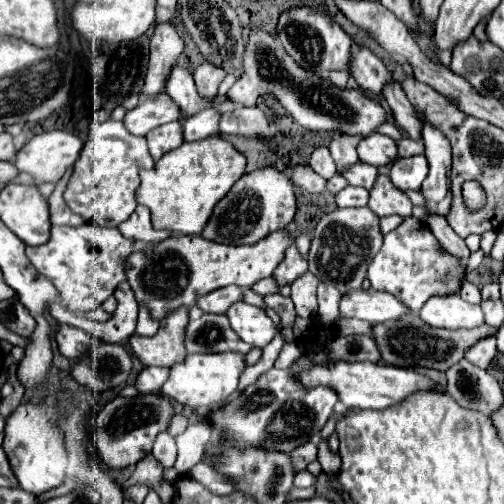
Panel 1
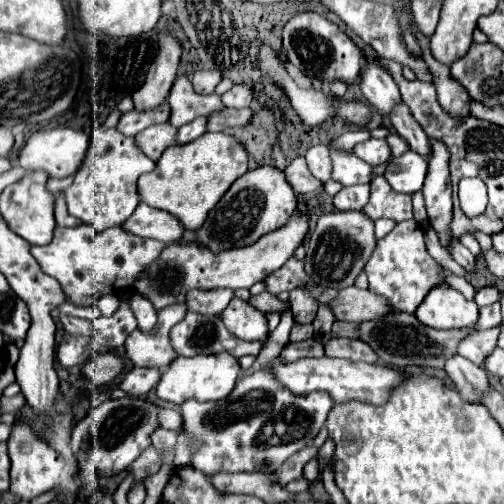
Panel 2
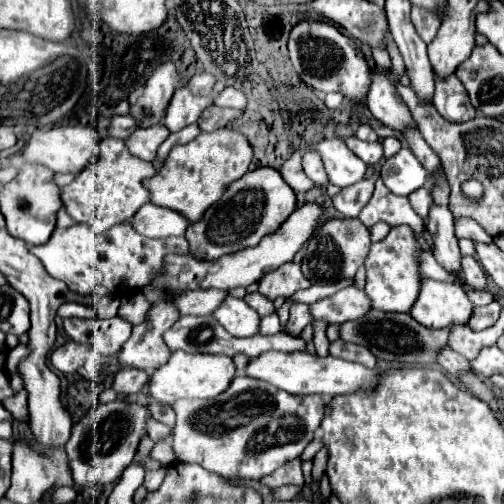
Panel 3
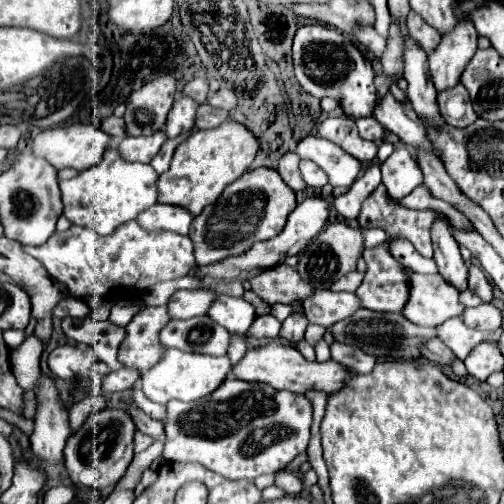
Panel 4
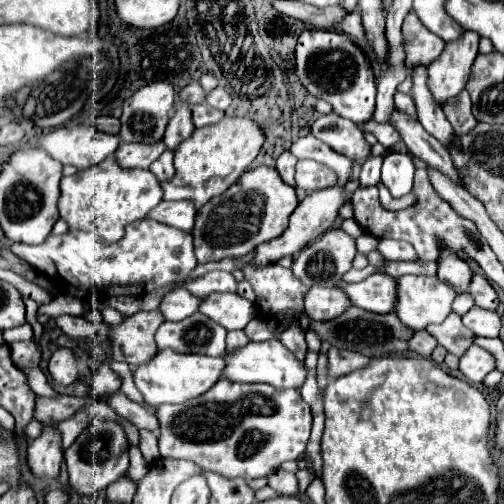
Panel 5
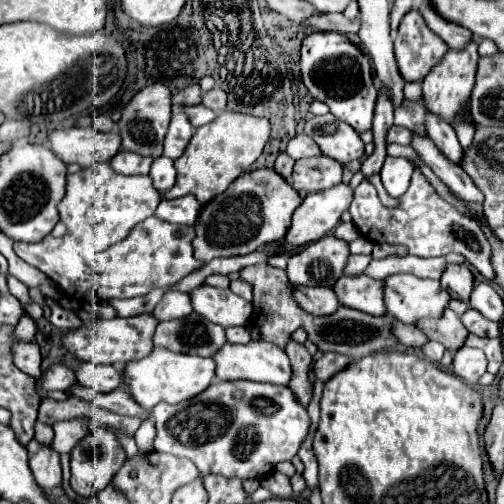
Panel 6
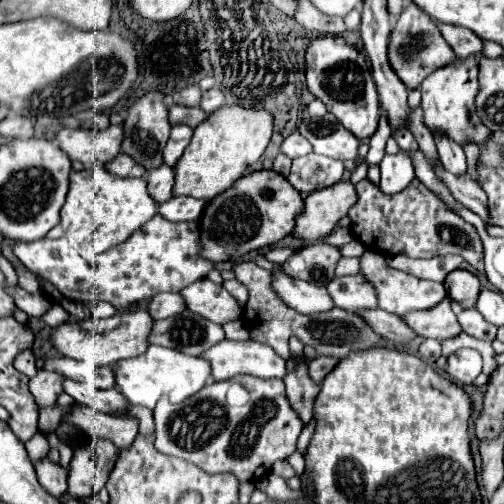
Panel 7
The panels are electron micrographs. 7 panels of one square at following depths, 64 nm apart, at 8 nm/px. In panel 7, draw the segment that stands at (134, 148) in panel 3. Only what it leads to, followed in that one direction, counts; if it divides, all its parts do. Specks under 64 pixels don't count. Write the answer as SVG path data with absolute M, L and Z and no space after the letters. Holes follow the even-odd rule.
M118 154L112 162L108 162L104 166L110 174L120 176L120 178L128 178L128 176L144 176L144 168L138 166L128 154Z

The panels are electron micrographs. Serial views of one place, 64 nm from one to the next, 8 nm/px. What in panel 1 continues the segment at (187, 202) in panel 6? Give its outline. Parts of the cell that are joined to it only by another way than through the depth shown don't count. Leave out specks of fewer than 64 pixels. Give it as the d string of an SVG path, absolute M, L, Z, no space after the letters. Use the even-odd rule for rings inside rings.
M138 206L132 216L122 222L118 226L120 232L124 232L126 238L134 238L134 240L146 240L146 242L160 242L166 240L168 236L176 236L176 232L164 232L164 230L156 230L152 228L152 218L148 208Z

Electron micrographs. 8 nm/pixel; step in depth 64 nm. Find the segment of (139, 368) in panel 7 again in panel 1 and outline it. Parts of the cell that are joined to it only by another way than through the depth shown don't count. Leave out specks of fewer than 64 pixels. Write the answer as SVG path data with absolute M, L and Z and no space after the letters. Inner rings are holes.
M222 352L222 354L188 354L184 362L174 364L170 368L170 376L164 382L164 388L160 388L162 396L168 396L170 400L192 406L192 408L208 408L218 404L220 400L226 400L238 386L240 372L246 368L244 356L236 352Z

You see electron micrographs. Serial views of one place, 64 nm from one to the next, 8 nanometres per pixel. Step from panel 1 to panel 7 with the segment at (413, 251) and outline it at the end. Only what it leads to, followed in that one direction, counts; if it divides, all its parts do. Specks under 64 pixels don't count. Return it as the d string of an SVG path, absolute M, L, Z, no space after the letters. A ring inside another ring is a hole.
M362 276L334 278L326 284L326 288L328 288L328 294L332 296L334 306L338 308L344 308L344 310L376 308L376 292Z

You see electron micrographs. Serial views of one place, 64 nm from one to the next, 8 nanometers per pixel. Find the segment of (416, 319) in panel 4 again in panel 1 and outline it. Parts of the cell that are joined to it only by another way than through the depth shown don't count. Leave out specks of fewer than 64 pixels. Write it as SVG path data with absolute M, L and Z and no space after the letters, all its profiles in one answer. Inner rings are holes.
M460 294L454 296L432 296L424 304L424 308L418 312L418 316L432 324L434 328L476 328L484 324L484 314L478 304L468 304L460 298Z

